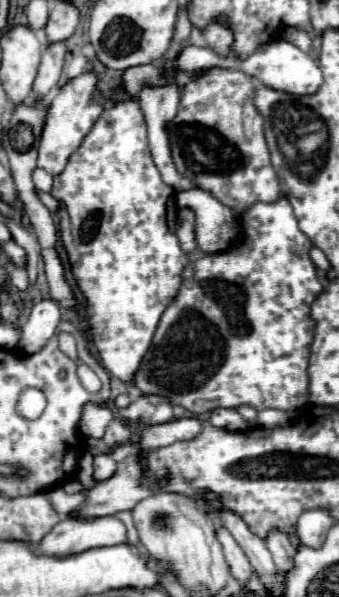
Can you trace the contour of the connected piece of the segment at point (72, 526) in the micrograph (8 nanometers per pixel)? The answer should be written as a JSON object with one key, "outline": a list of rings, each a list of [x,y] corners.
{"outline":[[[117,516],[77,520],[63,518],[37,544],[41,554],[79,554],[97,546],[115,546],[125,542],[125,526]]]}

